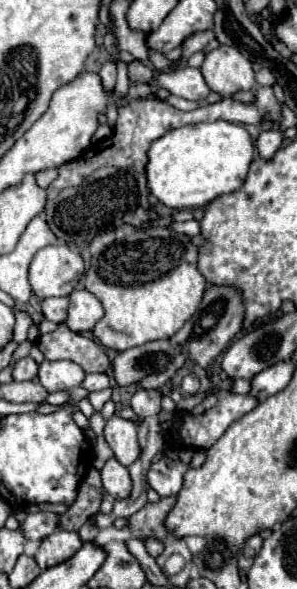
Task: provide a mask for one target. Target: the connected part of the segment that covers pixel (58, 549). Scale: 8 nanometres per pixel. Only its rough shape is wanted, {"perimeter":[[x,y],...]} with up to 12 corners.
{"perimeter":[[75,531],[47,535],[35,561],[41,569],[63,563],[81,549]]}

